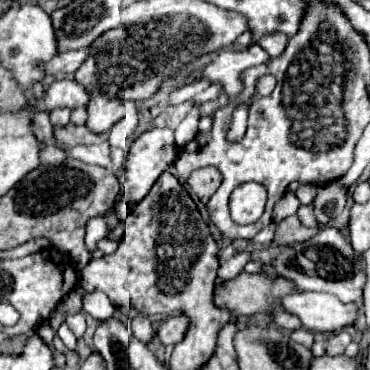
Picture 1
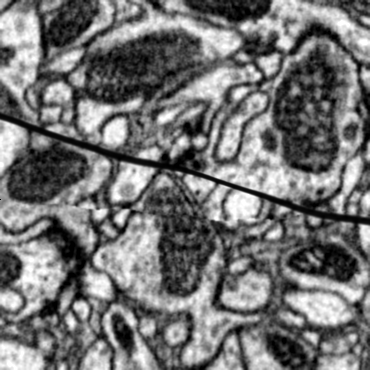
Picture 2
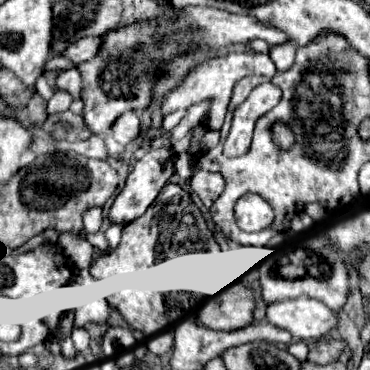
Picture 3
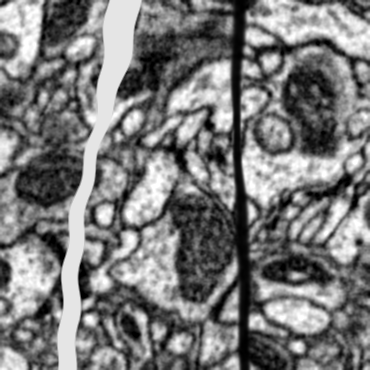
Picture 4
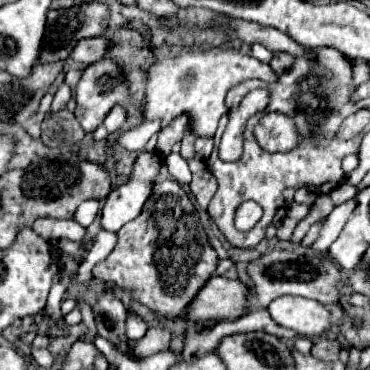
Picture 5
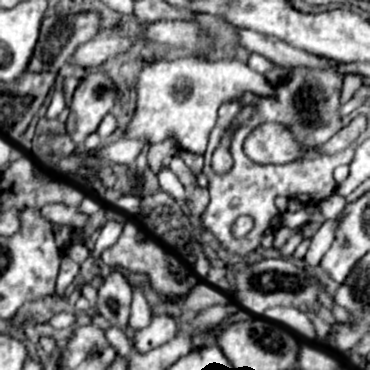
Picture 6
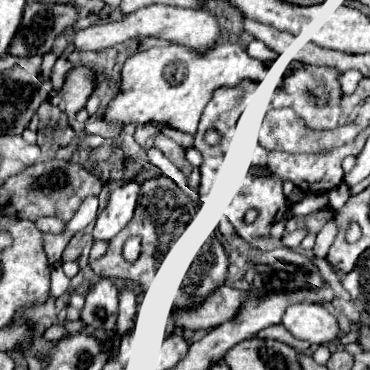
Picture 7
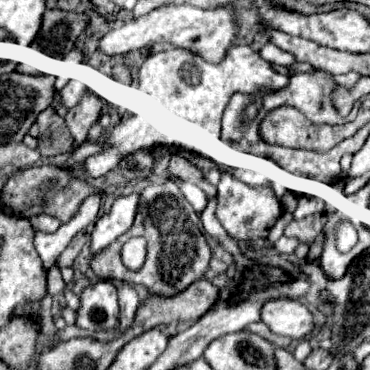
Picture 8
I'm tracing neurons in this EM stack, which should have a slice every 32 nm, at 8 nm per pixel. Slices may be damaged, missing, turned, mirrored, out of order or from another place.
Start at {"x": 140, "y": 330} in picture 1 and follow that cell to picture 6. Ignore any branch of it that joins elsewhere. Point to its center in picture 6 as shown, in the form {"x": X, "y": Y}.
{"x": 141, "y": 318}

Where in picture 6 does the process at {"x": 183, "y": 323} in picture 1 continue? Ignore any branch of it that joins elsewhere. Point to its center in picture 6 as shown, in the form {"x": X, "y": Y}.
{"x": 163, "y": 329}

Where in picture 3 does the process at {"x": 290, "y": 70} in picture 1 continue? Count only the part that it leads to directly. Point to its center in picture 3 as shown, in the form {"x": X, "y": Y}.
{"x": 331, "y": 87}

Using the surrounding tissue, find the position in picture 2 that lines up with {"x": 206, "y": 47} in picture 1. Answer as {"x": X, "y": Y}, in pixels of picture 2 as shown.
{"x": 199, "y": 64}

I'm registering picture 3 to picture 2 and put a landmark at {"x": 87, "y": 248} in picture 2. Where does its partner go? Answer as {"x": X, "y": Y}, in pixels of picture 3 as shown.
{"x": 83, "y": 260}

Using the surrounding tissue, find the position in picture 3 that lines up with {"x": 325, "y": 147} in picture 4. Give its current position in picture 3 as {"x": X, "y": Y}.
{"x": 332, "y": 156}

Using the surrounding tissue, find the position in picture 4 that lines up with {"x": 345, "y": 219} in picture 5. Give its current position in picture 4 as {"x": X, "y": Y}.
{"x": 339, "y": 219}

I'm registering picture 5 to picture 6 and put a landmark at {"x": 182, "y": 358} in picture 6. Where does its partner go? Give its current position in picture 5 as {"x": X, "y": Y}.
{"x": 177, "y": 366}

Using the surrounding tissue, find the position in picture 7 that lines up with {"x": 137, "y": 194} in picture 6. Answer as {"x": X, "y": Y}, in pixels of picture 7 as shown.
{"x": 139, "y": 179}

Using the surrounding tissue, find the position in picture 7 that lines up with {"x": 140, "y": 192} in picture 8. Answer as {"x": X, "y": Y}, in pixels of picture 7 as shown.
{"x": 137, "y": 184}

